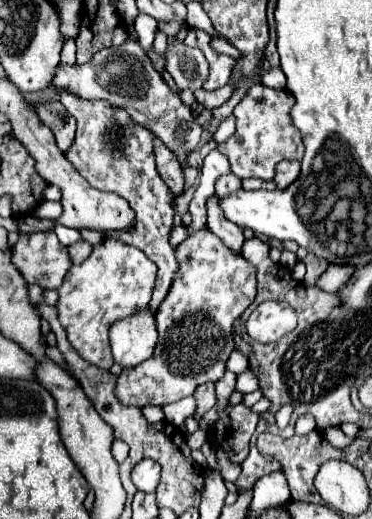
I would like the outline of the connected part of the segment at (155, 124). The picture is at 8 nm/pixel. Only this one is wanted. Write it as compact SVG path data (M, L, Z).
M129 37L119 47L101 49L93 55L91 61L83 65L57 65L53 75L53 87L67 89L73 95L89 101L107 101L111 107L119 107L129 113L129 117L143 125L145 129L153 131L175 155L179 155L179 161L187 165L187 155L197 147L201 137L201 127L193 125L193 115L183 101L171 93L167 83L159 77L157 71L153 71L151 59L143 51L139 39Z

